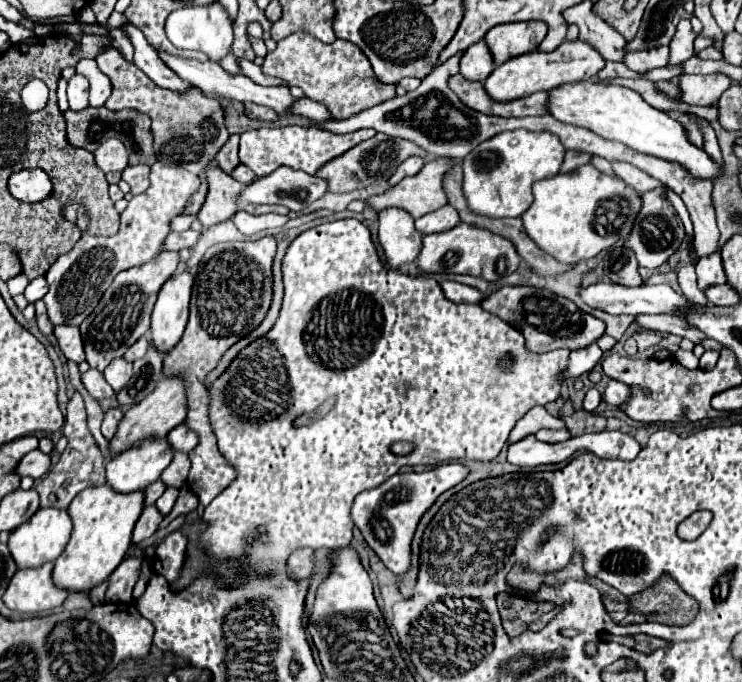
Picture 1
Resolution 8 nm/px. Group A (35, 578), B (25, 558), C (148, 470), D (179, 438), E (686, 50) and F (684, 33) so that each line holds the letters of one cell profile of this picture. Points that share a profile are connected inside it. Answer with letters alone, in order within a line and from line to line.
A
B
C
D
E F

